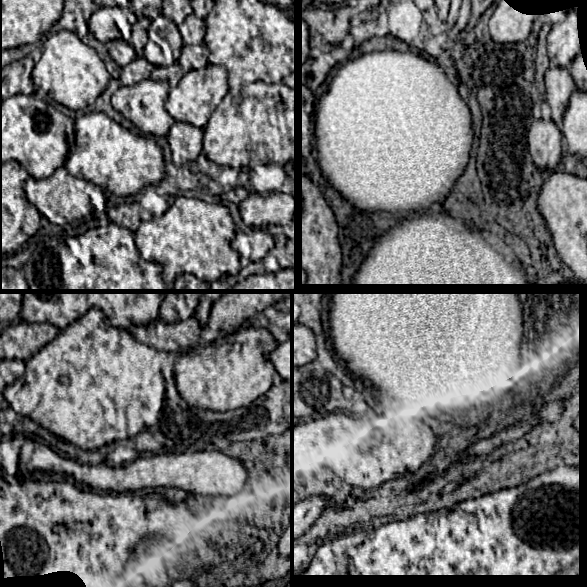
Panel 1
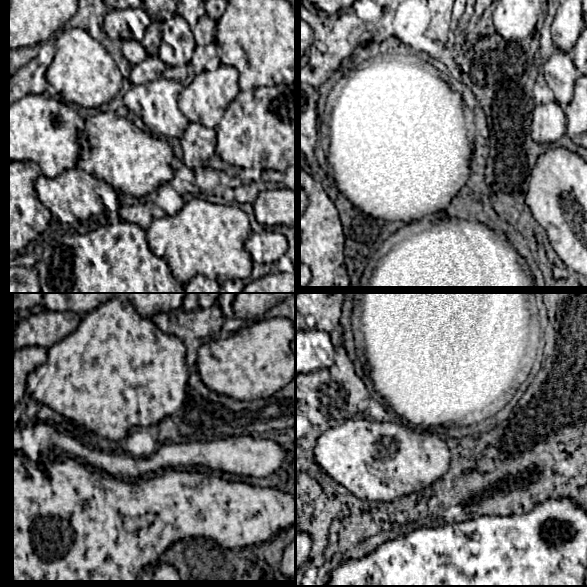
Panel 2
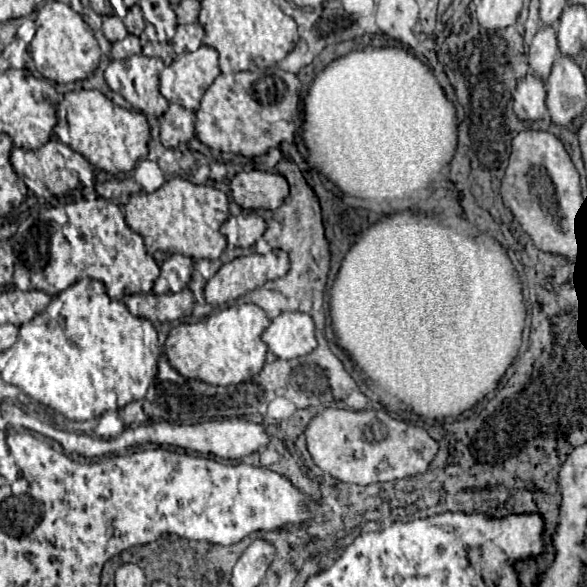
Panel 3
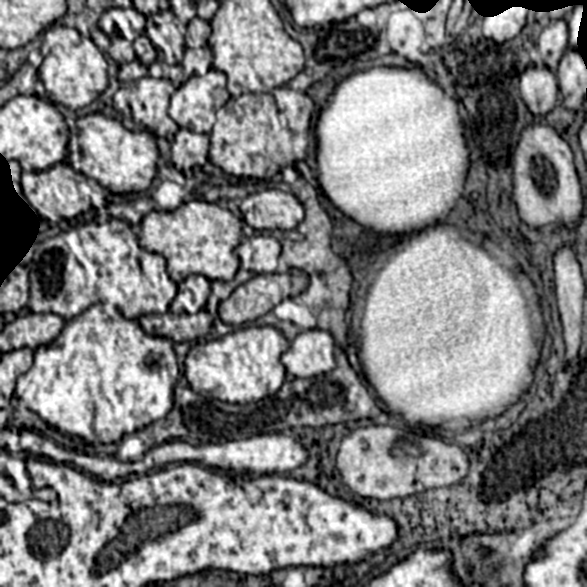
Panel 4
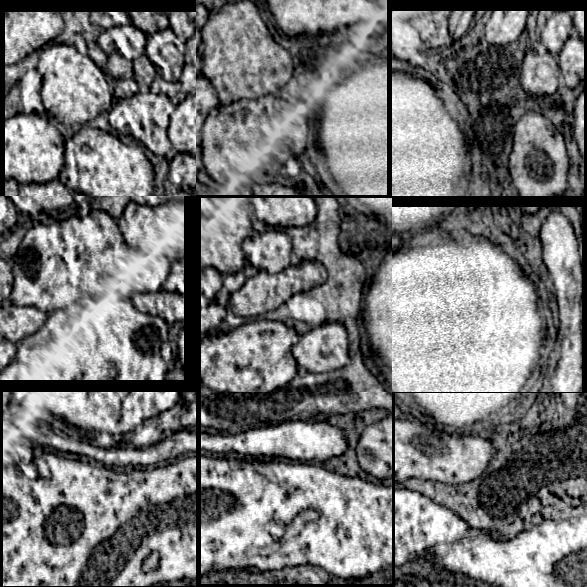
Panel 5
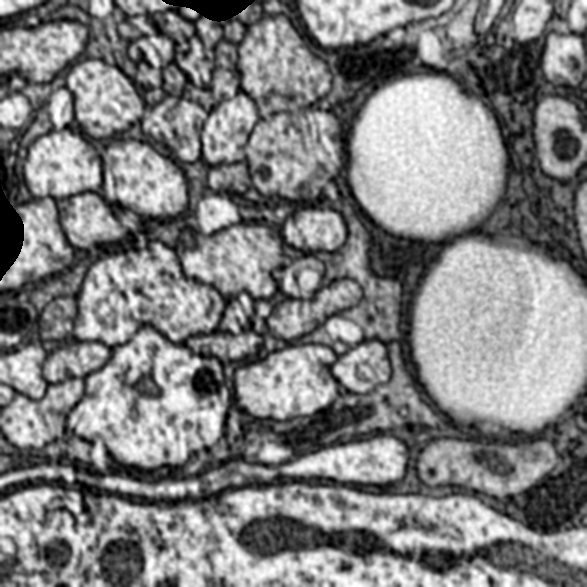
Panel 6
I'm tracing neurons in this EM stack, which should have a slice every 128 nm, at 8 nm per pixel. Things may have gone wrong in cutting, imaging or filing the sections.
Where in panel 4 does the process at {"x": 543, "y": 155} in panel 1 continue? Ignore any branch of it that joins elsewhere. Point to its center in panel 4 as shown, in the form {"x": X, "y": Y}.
{"x": 538, "y": 87}

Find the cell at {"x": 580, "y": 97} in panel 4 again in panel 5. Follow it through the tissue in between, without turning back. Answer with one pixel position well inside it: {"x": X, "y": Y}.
{"x": 573, "y": 60}

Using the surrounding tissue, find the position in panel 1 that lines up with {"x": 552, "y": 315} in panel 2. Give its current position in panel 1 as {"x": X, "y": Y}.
{"x": 536, "y": 309}

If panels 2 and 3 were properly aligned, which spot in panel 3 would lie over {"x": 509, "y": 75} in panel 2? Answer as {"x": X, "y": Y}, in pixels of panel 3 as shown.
{"x": 492, "y": 70}

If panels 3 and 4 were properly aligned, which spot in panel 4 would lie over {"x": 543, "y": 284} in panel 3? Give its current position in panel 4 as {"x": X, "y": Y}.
{"x": 559, "y": 296}

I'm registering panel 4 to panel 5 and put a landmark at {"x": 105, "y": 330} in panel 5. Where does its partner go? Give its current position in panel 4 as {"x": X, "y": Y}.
{"x": 113, "y": 349}

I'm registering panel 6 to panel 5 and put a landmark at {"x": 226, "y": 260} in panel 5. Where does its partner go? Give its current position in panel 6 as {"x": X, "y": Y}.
{"x": 259, "y": 287}

